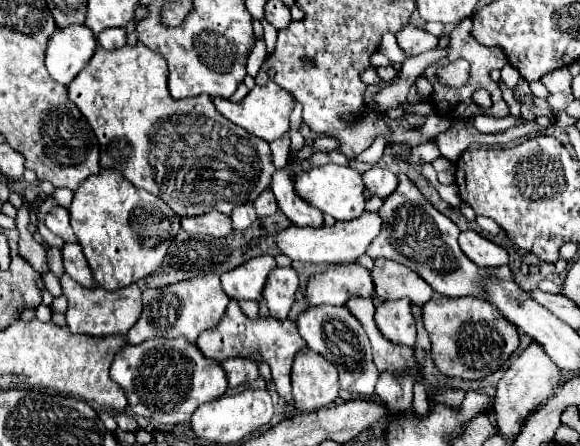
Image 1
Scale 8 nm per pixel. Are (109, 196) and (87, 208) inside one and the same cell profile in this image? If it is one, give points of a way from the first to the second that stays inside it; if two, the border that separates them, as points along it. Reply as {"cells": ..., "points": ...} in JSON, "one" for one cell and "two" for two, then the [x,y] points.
{"cells":"one","points":[[99,207]]}

